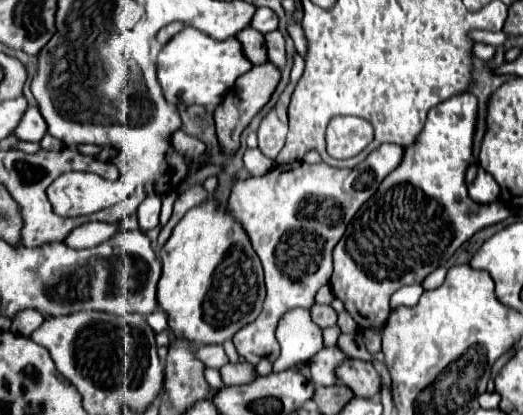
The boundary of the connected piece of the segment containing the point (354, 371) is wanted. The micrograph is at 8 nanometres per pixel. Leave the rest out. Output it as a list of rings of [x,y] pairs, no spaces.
[[[347,360],[337,368],[337,376],[359,398],[373,398],[381,392],[381,376],[371,362]]]

